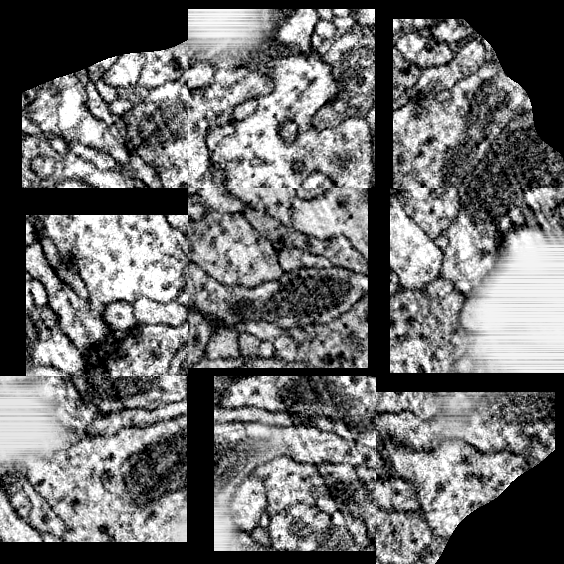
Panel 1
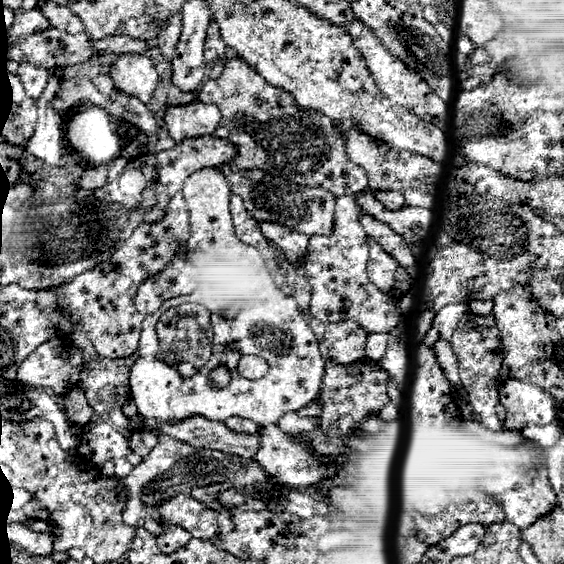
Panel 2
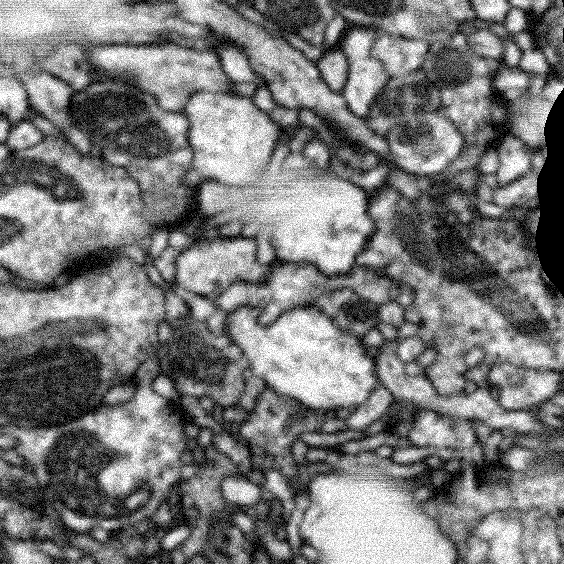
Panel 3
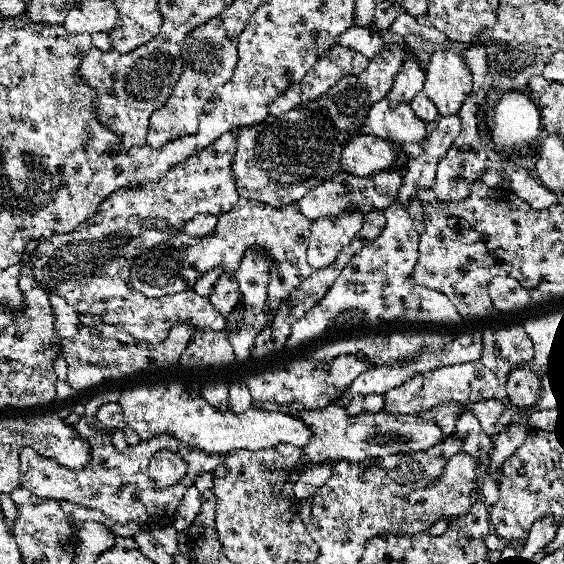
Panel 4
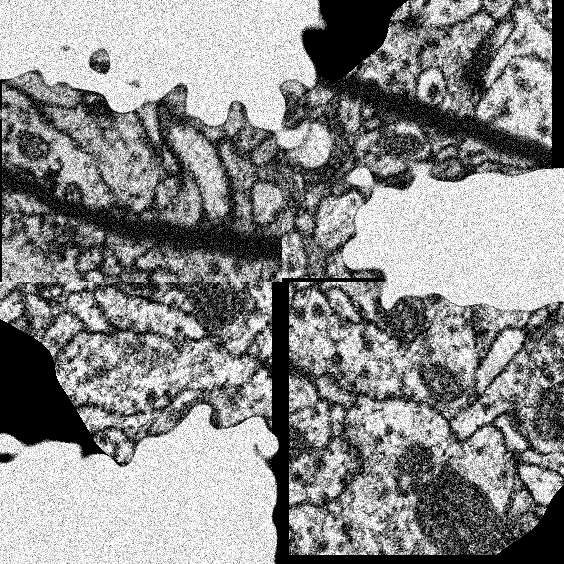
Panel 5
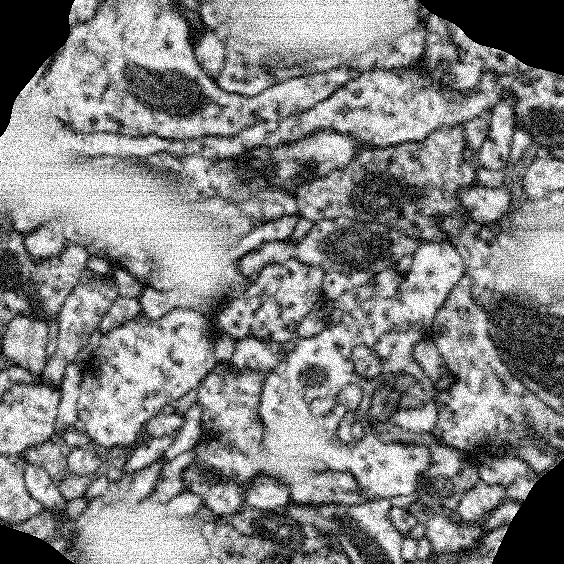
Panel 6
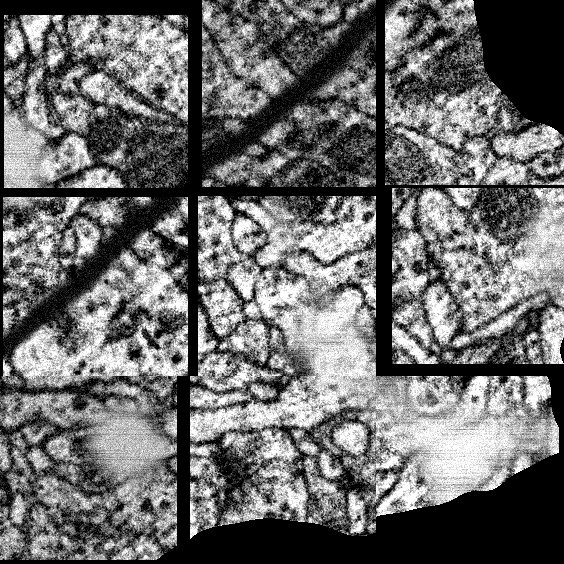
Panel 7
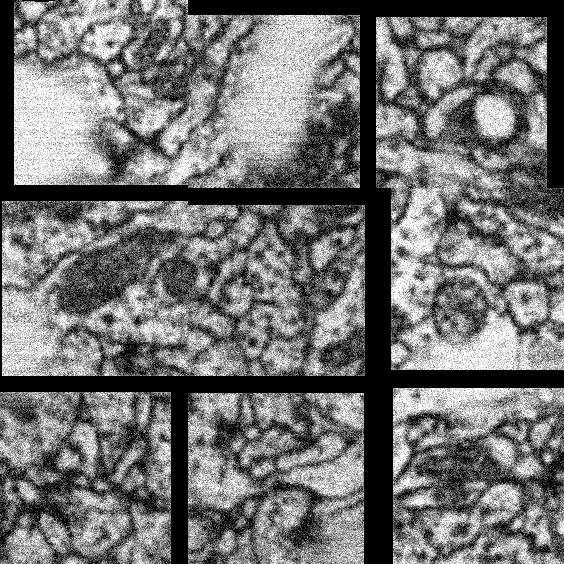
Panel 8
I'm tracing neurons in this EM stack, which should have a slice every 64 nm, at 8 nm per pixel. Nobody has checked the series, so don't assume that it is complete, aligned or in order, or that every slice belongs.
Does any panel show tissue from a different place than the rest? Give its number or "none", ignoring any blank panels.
3

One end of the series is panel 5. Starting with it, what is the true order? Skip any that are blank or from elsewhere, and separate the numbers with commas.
5, 4, 7, 8, 2, 6, 1

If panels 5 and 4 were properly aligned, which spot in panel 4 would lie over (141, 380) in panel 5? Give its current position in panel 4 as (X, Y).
(273, 36)

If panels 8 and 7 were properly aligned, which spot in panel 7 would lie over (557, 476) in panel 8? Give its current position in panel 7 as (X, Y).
(4, 485)

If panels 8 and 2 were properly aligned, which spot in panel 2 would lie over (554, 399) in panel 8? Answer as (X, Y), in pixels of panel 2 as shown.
(107, 420)

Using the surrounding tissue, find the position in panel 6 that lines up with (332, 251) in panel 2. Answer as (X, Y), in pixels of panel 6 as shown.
(295, 273)

